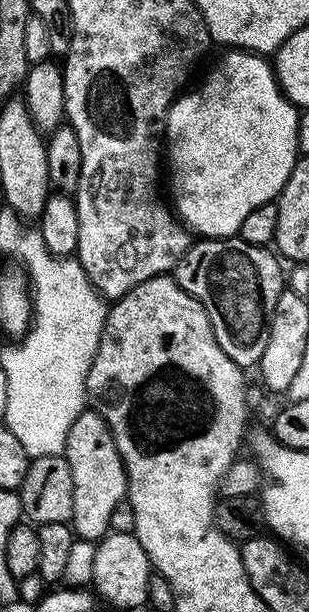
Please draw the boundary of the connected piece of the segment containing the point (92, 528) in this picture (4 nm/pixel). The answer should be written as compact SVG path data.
M84 411L69 427L65 458L73 477L73 515L70 524L76 538L90 543L107 536L113 511L124 504L127 495L127 473L107 422L95 411Z

